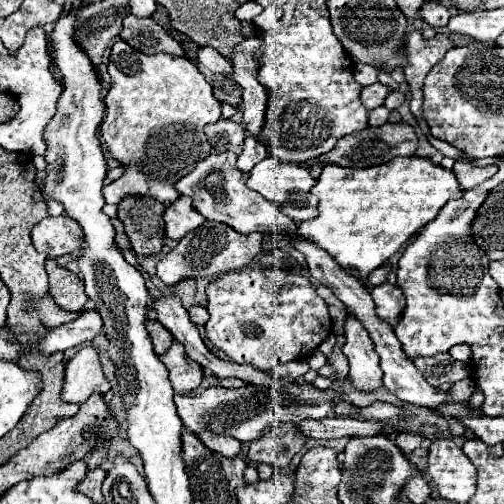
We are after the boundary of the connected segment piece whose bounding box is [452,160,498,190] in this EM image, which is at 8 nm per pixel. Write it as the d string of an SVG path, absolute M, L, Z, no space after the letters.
M456 160L456 164L454 164L452 170L454 170L460 186L462 186L464 190L468 190L468 188L474 188L474 186L482 184L484 180L492 178L492 176L496 174L498 166L496 166L496 164L492 164L492 166L474 166L472 162Z

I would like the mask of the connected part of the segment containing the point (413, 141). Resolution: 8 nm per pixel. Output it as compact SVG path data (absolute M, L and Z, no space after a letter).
M398 122L398 124L384 124L378 128L368 126L366 130L362 130L360 134L352 134L348 138L340 138L340 142L336 142L336 146L316 158L316 162L320 164L336 164L336 166L344 166L344 168L368 168L368 166L376 166L376 164L384 164L390 162L396 156L412 156L418 148L418 138L414 134L414 128Z

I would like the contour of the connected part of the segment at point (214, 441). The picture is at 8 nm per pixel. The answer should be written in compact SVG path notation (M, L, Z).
M204 430L198 434L198 438L214 452L222 454L222 456L228 456L228 458L234 458L238 452L240 452L240 442L232 436L220 436L220 434L212 434L210 430Z

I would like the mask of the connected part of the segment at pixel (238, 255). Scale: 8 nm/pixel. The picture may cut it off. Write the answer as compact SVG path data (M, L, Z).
M204 222L200 228L188 232L174 250L170 250L156 266L156 272L158 272L158 278L164 282L164 284L176 284L180 282L182 278L216 278L216 276L222 276L226 272L232 272L232 270L240 270L244 266L248 266L252 262L254 256L258 256L262 250L262 234L240 234L236 230L232 230L230 226L224 226L222 222Z

